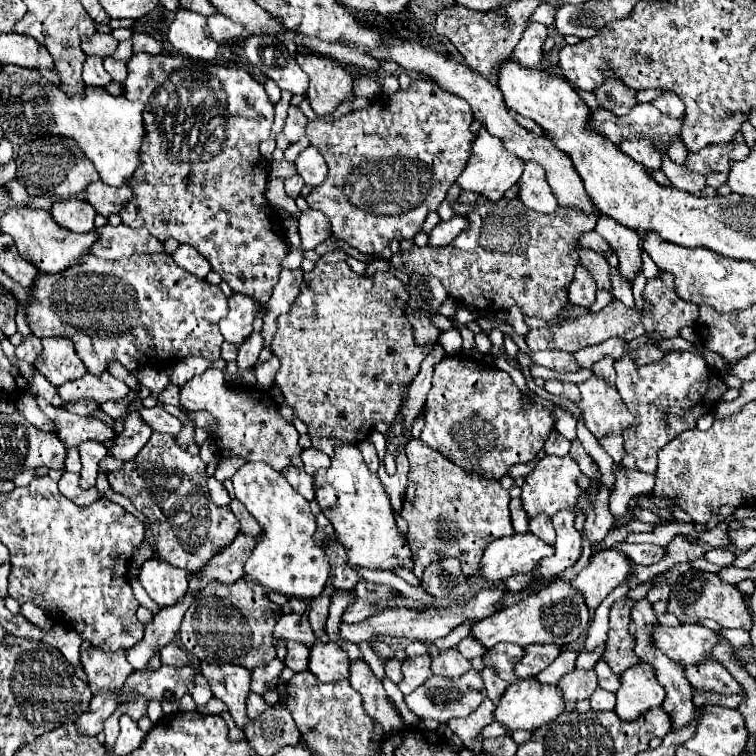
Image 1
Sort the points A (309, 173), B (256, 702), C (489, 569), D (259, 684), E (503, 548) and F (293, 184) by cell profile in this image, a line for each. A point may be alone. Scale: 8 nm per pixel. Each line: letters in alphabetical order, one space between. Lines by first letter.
A
B
C E
D
F

